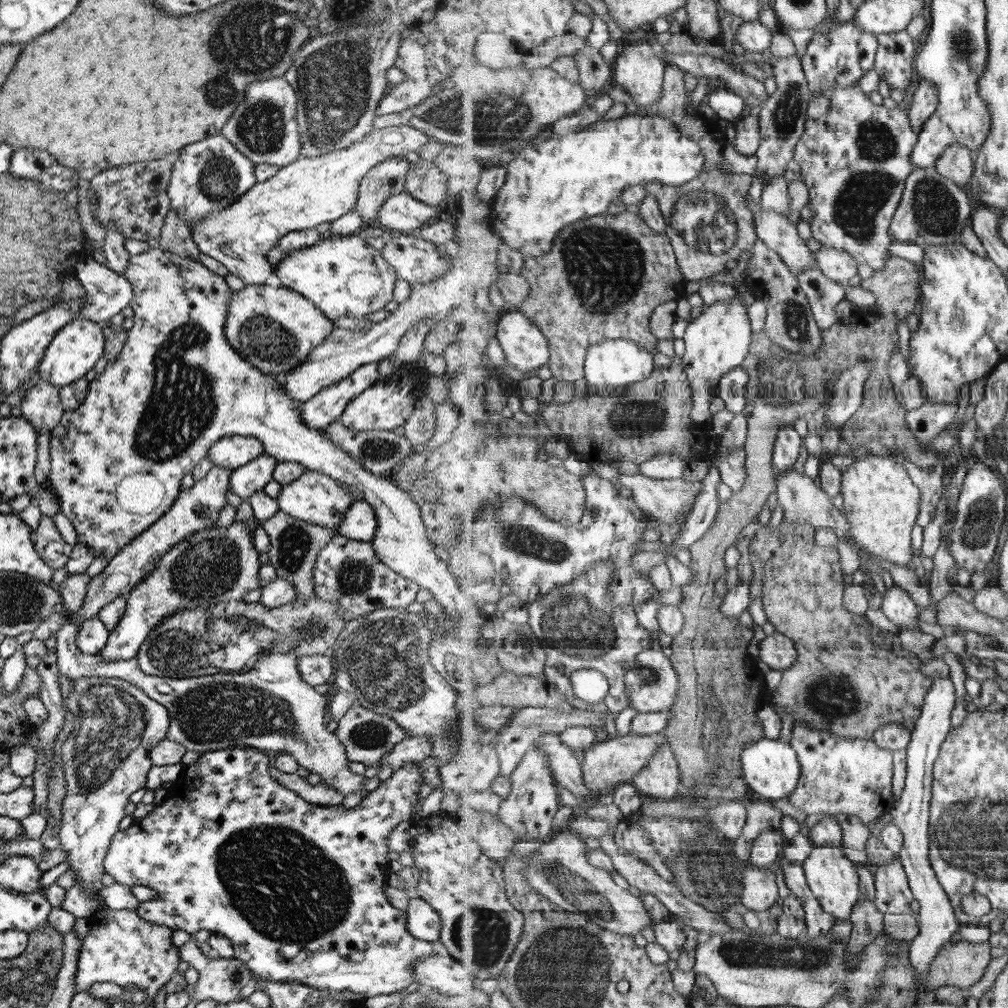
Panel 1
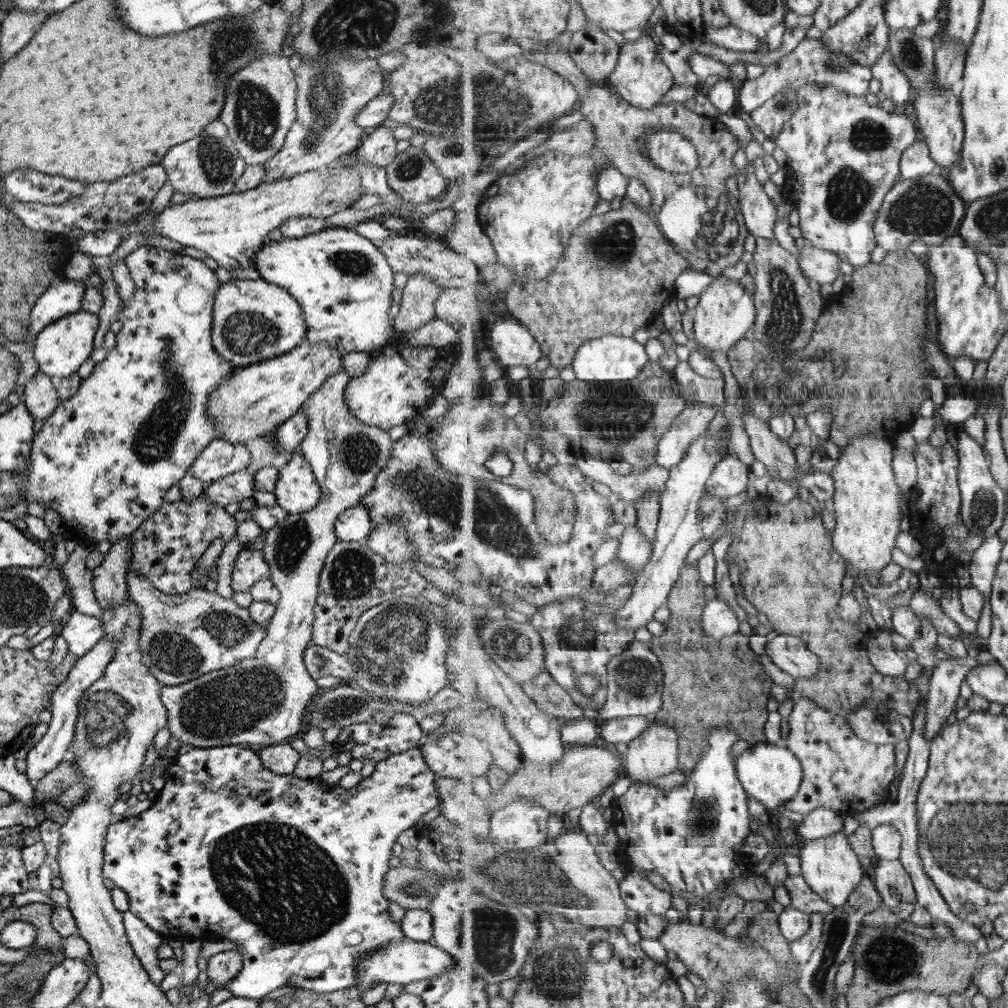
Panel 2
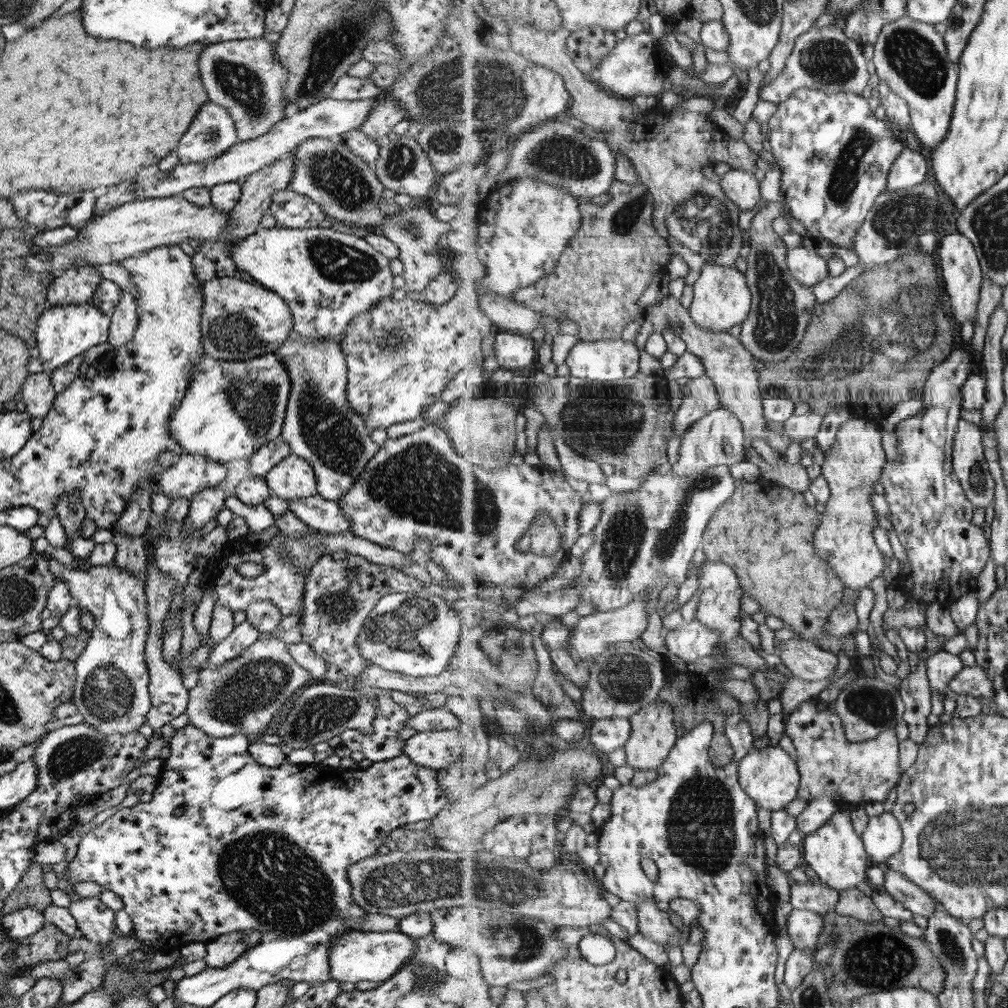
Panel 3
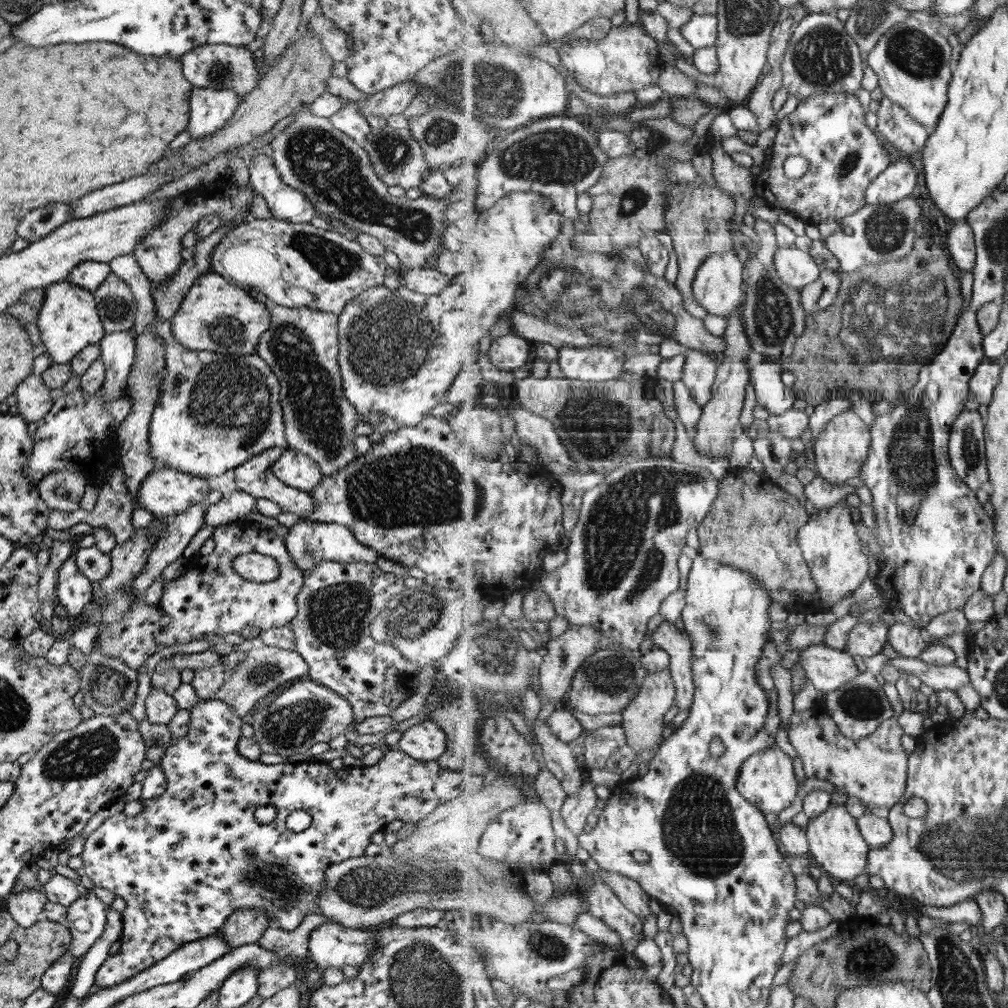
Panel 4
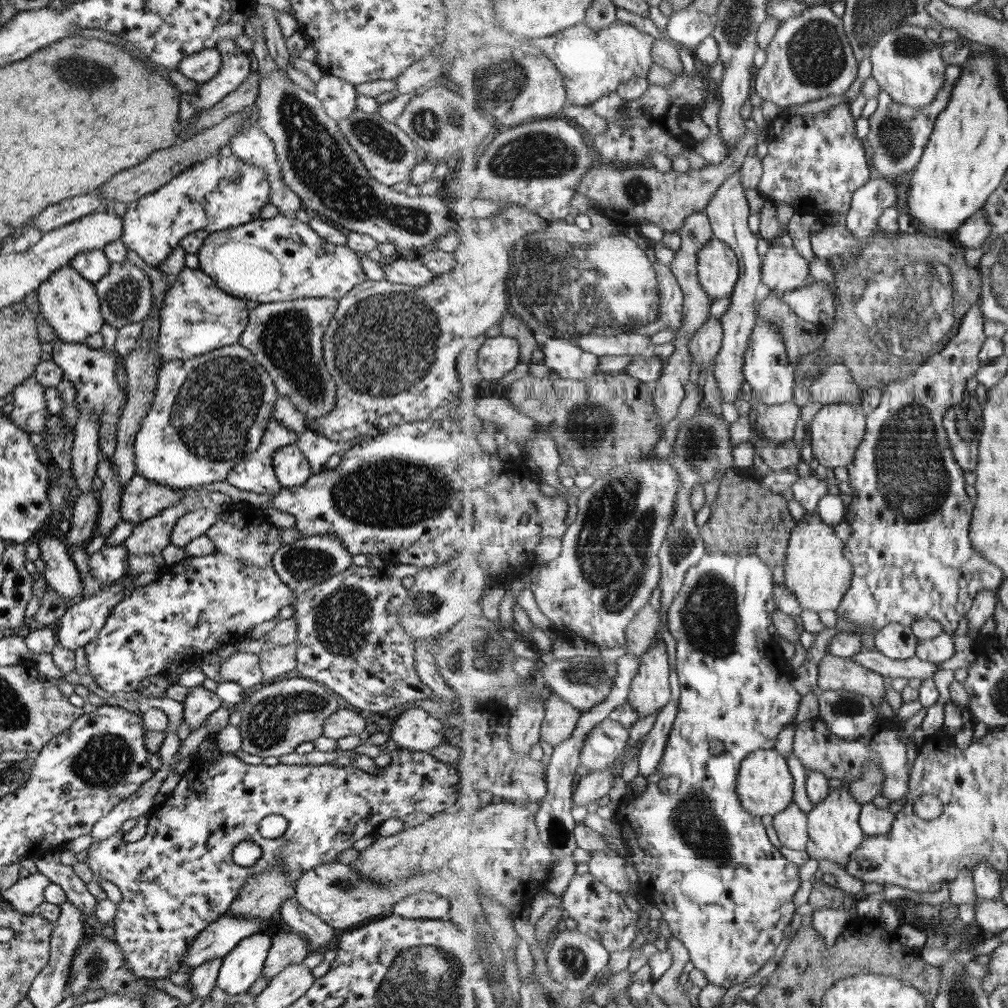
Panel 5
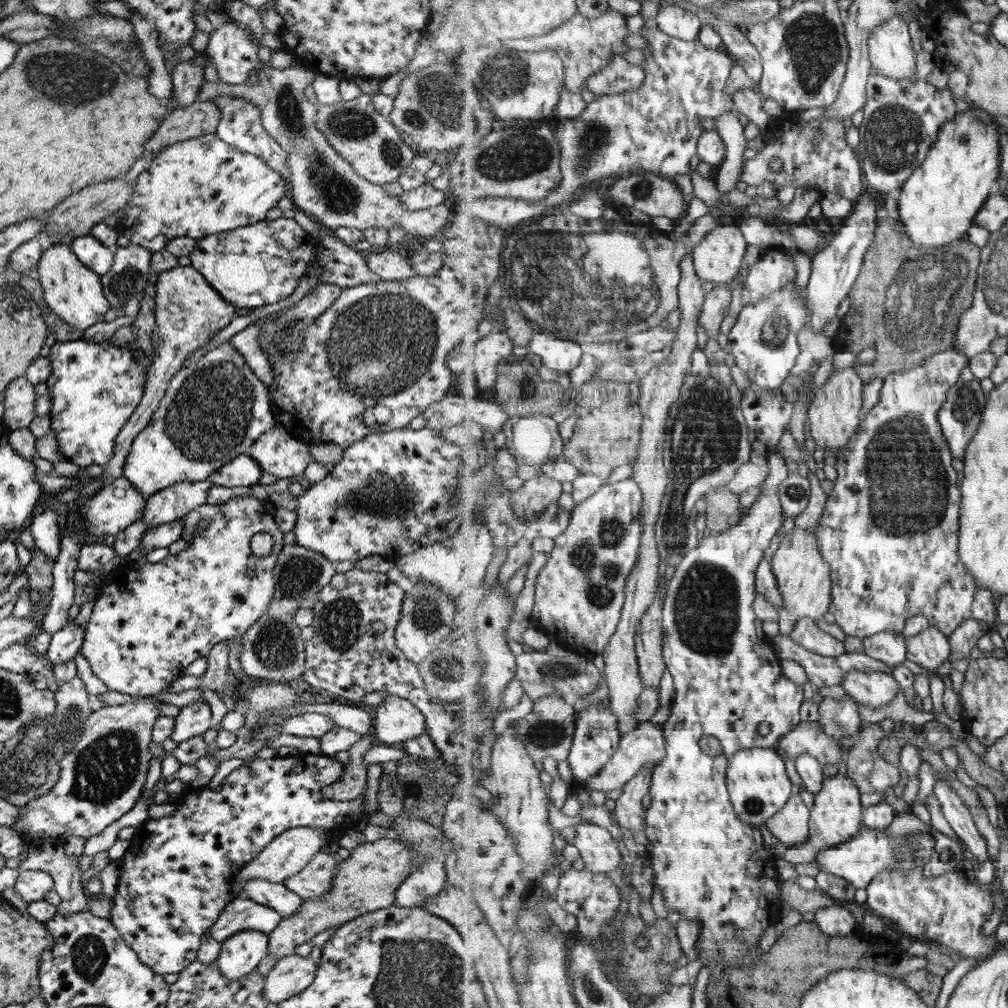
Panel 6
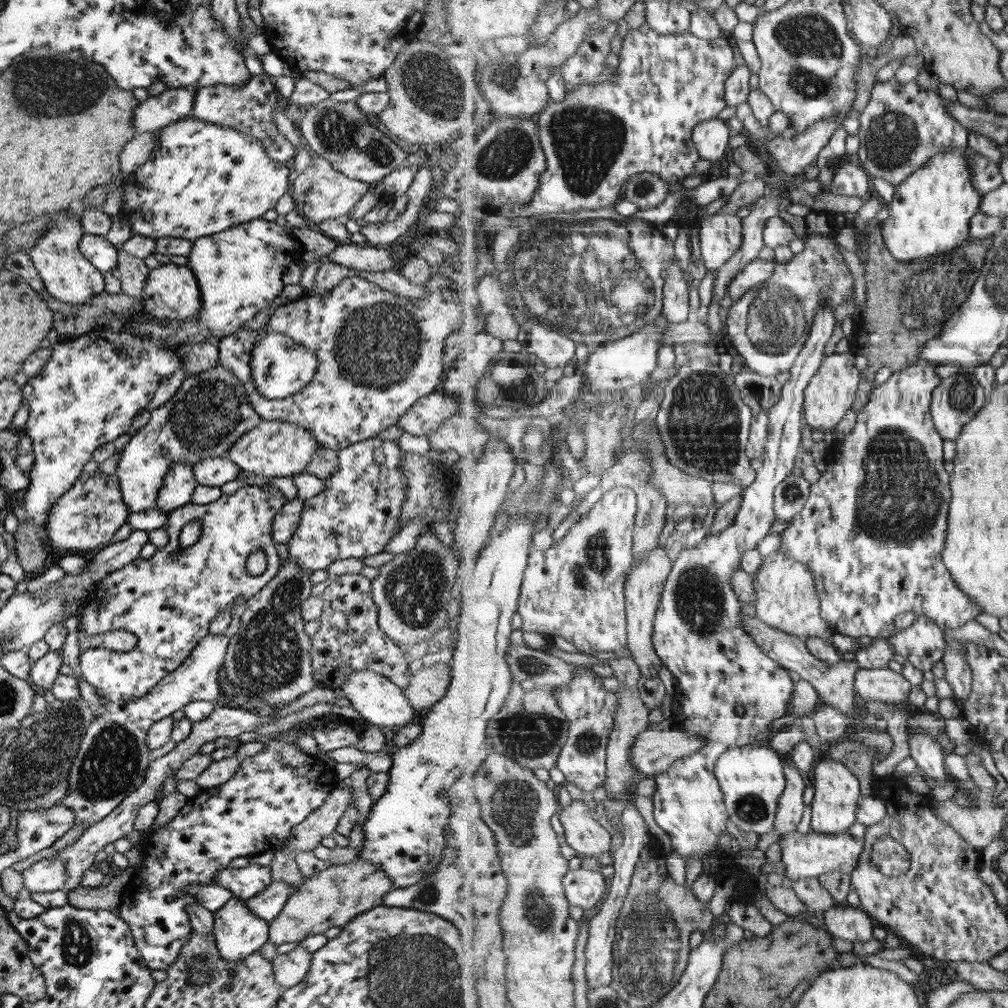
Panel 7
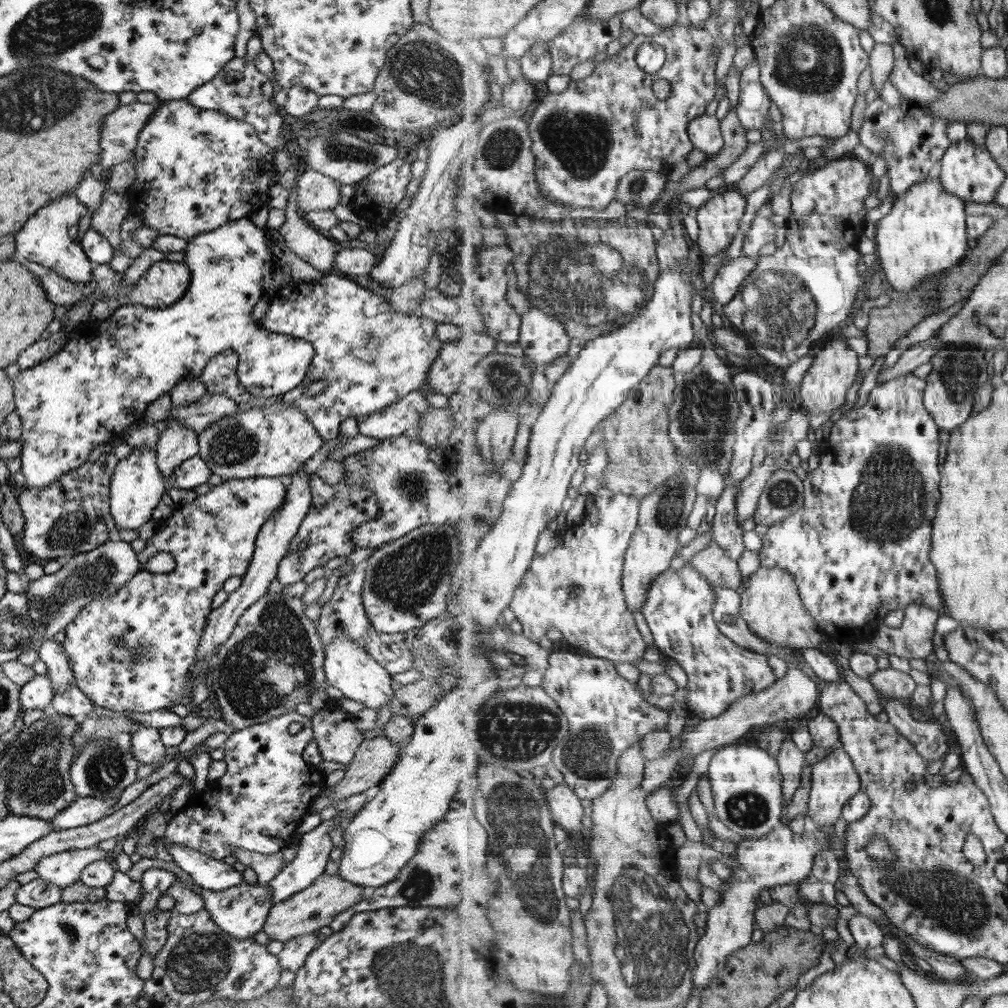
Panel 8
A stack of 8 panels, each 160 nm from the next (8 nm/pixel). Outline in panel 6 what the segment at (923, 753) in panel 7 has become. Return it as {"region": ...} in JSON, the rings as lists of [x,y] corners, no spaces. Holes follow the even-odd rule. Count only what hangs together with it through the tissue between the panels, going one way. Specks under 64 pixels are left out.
{"region":[[[935,778],[933,793],[940,801],[943,815],[953,831],[967,844],[972,854],[976,856],[979,862],[978,866],[987,859],[991,861],[988,842],[976,827],[970,808],[956,793],[955,789],[951,788],[943,778]]]}

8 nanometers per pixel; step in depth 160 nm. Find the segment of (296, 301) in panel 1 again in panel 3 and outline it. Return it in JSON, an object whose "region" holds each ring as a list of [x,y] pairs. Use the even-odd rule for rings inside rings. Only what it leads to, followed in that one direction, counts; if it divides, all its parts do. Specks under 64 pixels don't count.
{"region":[[[237,276],[213,278],[203,282],[200,295],[203,299],[198,326],[201,349],[214,360],[243,361],[274,353],[292,330],[292,314],[287,303],[274,292],[263,289],[261,285],[244,282]]]}

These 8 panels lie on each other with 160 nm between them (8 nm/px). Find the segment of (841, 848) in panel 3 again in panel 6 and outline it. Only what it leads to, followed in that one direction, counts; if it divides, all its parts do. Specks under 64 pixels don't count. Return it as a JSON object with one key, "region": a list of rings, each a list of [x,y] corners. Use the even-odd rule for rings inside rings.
{"region":[[[836,774],[832,777],[826,777],[823,788],[818,792],[810,816],[810,839],[803,844],[795,847],[786,848],[781,859],[792,864],[809,863],[827,847],[847,842],[861,832],[863,825],[864,810],[861,804],[861,790],[856,782],[846,775]]]}

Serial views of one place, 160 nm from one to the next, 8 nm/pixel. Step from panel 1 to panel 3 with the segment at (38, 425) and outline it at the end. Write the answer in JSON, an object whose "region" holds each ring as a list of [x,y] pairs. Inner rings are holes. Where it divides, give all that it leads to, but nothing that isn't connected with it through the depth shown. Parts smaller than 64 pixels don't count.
{"region":[[[28,373],[20,386],[19,394],[24,410],[30,414],[35,423],[46,414],[55,398],[56,392],[52,389],[48,373]]]}

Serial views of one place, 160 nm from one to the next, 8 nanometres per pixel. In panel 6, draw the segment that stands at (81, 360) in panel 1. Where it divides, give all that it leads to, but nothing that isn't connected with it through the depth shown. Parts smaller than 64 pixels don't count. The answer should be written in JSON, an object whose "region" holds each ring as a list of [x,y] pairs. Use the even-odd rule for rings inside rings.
{"region":[[[55,244],[41,252],[33,276],[42,289],[42,297],[51,312],[76,329],[86,329],[101,320],[110,308],[101,291],[99,276],[86,268],[67,244]]]}

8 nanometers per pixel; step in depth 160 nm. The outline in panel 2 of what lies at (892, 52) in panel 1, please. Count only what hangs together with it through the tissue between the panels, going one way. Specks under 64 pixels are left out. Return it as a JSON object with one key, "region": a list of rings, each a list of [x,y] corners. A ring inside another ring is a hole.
{"region":[[[888,48],[872,68],[874,78],[880,81],[881,92],[899,106],[908,105],[912,93],[911,83],[908,76],[896,67]]]}

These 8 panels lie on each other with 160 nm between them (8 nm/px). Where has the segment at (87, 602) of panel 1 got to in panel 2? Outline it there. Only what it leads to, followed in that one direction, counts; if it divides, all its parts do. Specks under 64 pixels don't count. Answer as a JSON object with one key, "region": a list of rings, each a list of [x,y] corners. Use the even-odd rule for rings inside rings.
{"region":[[[207,484],[204,485],[199,497],[189,501],[165,502],[152,515],[149,515],[139,526],[132,532],[130,537],[130,561],[127,565],[127,571],[133,571],[149,579],[156,589],[163,594],[173,596],[174,594],[183,594],[192,588],[190,572],[195,562],[201,556],[213,538],[221,538],[223,542],[229,542],[234,538],[236,531],[235,519],[228,513],[223,511],[224,506],[217,506],[207,501],[205,490]]]}

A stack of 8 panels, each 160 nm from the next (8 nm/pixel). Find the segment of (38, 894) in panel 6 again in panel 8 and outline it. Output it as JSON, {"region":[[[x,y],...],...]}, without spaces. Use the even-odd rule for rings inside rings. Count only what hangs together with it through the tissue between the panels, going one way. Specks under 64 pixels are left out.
{"region":[[[95,847],[68,850],[44,856],[34,865],[37,876],[60,889],[79,881],[84,866],[97,859],[103,859],[107,853]]]}

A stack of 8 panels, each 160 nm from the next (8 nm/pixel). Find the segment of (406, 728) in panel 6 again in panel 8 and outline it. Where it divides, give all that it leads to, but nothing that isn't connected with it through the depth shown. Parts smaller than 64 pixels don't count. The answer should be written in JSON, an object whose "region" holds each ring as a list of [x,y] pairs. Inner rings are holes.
{"region":[[[341,635],[331,639],[322,649],[322,667],[328,685],[334,686],[345,699],[363,704],[364,708],[380,711],[388,704],[394,692],[390,688],[390,674],[373,660],[354,640]]]}

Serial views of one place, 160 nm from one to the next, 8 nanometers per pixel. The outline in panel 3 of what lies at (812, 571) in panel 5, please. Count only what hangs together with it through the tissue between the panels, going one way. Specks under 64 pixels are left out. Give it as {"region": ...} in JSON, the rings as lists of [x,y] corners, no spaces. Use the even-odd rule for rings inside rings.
{"region":[[[850,418],[839,426],[836,441],[825,455],[821,474],[830,484],[831,496],[822,512],[821,524],[814,532],[814,547],[816,553],[835,569],[845,587],[860,590],[868,587],[887,566],[873,536],[873,528],[883,526],[883,521],[877,521],[871,496],[889,458],[877,425],[869,420]]]}

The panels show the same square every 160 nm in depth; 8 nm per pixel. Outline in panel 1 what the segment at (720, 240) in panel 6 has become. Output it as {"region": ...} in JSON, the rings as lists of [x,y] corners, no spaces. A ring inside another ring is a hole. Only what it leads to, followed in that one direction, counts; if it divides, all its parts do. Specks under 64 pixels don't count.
{"region":[[[737,294],[732,299],[704,305],[701,314],[691,320],[686,327],[683,338],[684,353],[678,362],[683,365],[683,371],[687,374],[689,386],[692,388],[694,407],[691,418],[697,423],[709,424],[711,421],[709,406],[715,396],[722,395],[719,390],[720,380],[730,373],[731,369],[740,368],[741,362],[747,358],[749,346],[753,342],[751,318],[747,307]]]}

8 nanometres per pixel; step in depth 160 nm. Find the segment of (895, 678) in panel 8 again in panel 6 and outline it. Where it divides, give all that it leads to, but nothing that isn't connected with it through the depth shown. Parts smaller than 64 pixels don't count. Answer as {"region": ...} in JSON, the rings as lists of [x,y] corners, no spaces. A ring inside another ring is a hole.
{"region":[[[852,670],[841,679],[840,687],[859,705],[873,710],[885,708],[901,690],[899,682],[887,671]]]}

